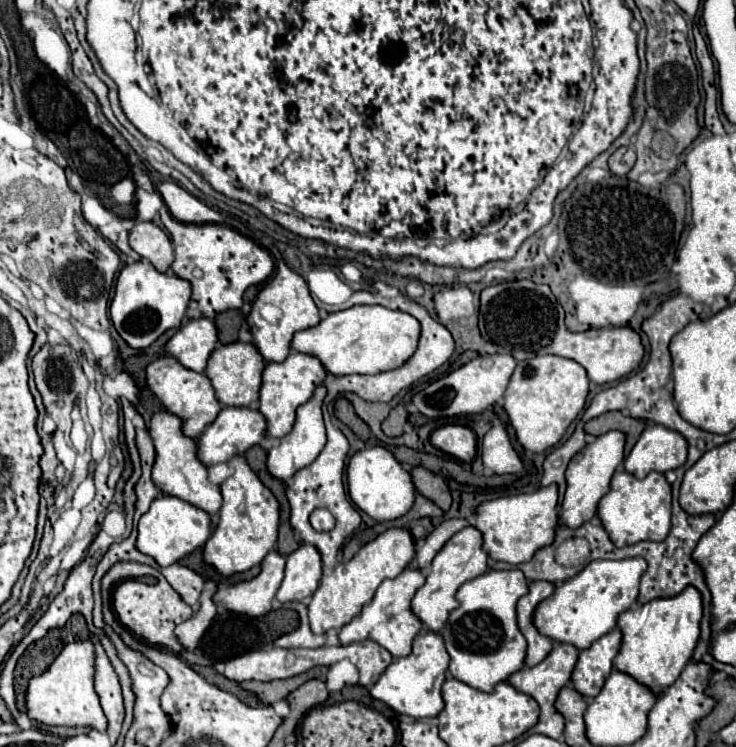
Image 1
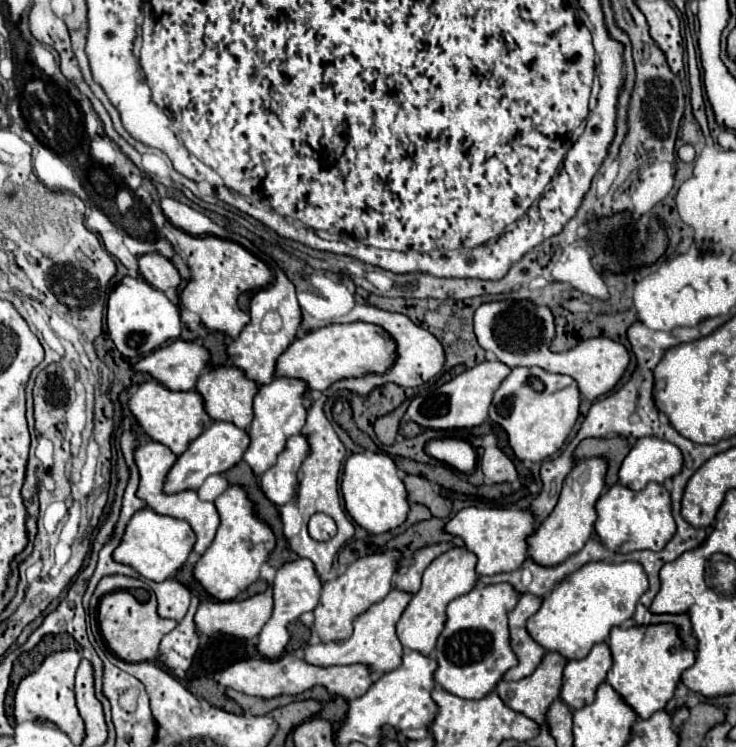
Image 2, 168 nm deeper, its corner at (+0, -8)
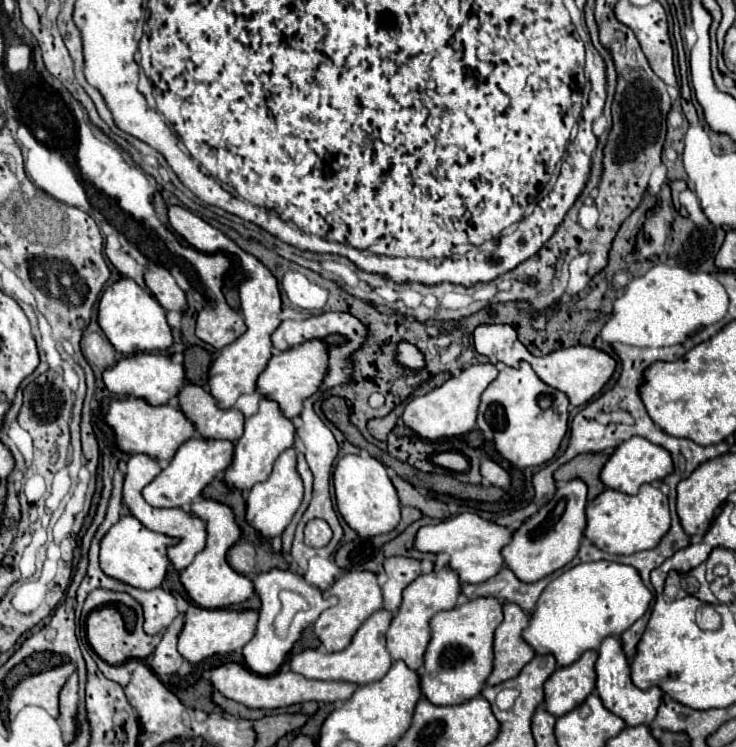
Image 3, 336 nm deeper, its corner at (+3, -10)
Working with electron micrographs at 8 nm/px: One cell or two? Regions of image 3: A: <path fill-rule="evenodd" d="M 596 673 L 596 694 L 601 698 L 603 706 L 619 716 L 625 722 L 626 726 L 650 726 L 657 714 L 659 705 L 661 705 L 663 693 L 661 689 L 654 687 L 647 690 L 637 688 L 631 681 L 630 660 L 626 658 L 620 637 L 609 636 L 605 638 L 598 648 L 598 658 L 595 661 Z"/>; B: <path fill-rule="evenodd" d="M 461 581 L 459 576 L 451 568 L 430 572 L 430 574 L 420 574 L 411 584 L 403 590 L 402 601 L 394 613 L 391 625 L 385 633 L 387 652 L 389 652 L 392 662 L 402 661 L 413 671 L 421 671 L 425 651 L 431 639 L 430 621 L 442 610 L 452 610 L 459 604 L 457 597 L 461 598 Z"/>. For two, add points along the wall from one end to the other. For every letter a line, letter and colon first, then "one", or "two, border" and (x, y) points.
A: one
B: one

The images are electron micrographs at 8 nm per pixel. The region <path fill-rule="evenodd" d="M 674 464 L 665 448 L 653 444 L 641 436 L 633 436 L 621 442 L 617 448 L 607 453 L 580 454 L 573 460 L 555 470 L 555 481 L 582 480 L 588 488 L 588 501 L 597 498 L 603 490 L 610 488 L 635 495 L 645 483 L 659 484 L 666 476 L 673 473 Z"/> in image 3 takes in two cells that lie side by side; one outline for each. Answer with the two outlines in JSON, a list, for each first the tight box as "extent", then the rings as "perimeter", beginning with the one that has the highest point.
[{"extent":[599,436,673,495],"perimeter":[[[633,436],[609,452],[608,460],[603,465],[599,478],[605,485],[605,489],[610,488],[624,494],[635,495],[641,485],[645,483],[658,485],[666,476],[673,473],[673,469],[673,460],[665,448],[641,436]]]},{"extent":[555,453,608,501],"perimeter":[[[607,453],[598,454],[580,454],[573,460],[560,466],[555,470],[555,481],[582,480],[588,488],[588,501],[597,498],[605,489],[605,485],[601,482],[599,475],[603,465],[608,460]]]}]

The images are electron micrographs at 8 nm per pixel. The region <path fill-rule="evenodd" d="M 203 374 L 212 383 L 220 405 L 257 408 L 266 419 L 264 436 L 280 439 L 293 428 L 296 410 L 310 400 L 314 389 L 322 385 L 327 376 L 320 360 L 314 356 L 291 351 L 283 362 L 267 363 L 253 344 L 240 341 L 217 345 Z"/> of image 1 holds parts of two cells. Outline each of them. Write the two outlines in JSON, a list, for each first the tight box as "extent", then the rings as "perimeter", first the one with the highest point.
[{"extent":[203,341,267,408],"perimeter":[[[237,341],[233,344],[217,345],[216,349],[210,354],[203,374],[212,383],[216,400],[220,402],[220,405],[256,408],[259,405],[262,374],[266,364],[267,362],[260,356],[253,344]]]},{"extent":[256,351,326,439],"perimeter":[[[291,351],[283,362],[266,364],[262,374],[259,405],[256,407],[266,419],[266,431],[264,431],[266,438],[282,439],[290,433],[295,421],[296,410],[310,400],[314,395],[314,389],[323,384],[326,374],[318,358],[301,352]]]}]

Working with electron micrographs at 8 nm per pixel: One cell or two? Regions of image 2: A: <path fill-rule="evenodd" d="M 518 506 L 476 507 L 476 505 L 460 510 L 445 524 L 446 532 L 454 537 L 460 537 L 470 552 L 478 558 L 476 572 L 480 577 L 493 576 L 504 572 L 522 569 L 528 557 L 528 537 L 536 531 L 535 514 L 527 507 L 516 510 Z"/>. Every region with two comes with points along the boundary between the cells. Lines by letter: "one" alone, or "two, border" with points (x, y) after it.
A: one

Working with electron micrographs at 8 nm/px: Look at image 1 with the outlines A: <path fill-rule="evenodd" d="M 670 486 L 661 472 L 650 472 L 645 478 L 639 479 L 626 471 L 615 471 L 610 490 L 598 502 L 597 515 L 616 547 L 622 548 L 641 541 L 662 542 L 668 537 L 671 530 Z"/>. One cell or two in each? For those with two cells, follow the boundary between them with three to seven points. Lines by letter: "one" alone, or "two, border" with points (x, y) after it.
A: one

